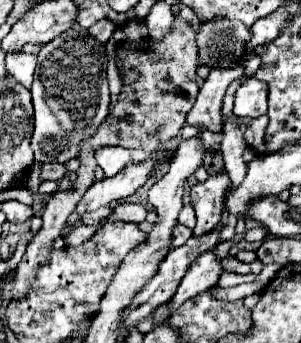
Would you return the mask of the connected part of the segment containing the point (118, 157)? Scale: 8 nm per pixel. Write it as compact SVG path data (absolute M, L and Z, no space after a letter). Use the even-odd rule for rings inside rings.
M103 146L95 150L95 160L99 168L105 172L105 176L115 176L127 164L139 164L145 158L147 158L145 150L133 150L123 146Z

